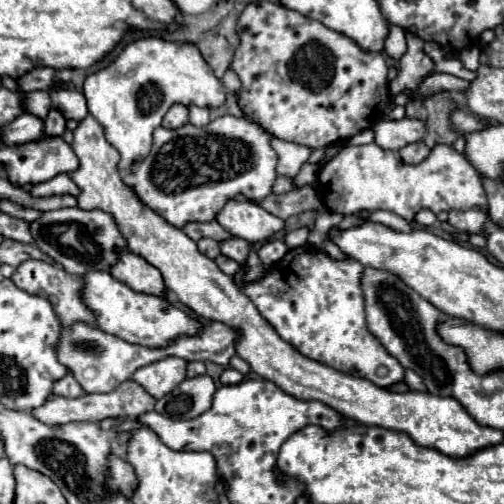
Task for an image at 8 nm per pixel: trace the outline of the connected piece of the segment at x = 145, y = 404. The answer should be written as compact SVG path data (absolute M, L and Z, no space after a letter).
M124 381L120 387L116 387L110 393L86 393L76 399L50 395L40 407L34 407L30 413L40 419L46 425L60 425L60 423L72 423L72 421L100 421L102 417L138 417L146 411L154 409L154 397L150 397L138 383Z

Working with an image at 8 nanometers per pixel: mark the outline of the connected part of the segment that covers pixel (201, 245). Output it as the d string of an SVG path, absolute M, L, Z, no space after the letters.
M202 237L202 239L198 241L198 249L200 249L202 255L206 255L206 257L210 257L210 259L214 259L216 255L220 255L218 241L214 241L214 239L210 239L210 237Z

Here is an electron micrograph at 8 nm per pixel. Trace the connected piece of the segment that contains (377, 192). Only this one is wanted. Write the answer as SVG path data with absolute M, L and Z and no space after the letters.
M376 143L362 147L344 147L334 155L316 175L316 191L328 211L340 215L354 215L360 211L384 209L396 213L404 221L412 223L416 213L430 209L440 211L468 211L478 207L488 215L486 191L476 169L448 143L438 143L430 155L418 163L408 165L400 161L392 151L378 147Z

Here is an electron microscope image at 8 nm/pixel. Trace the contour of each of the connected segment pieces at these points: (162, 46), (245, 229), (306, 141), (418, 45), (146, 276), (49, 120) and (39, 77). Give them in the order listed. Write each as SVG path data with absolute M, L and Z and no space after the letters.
M146 37L146 39L134 41L134 43L130 43L128 47L124 47L124 51L118 55L118 59L116 59L110 67L106 67L106 69L102 69L102 71L90 75L90 77L84 81L84 97L86 97L86 105L88 105L90 115L94 115L94 117L98 119L98 123L104 127L104 135L106 135L106 139L110 141L110 145L118 149L118 153L120 153L118 171L122 173L122 171L130 171L130 167L132 167L136 161L146 159L146 155L150 153L150 147L152 147L152 133L154 133L154 129L160 125L160 121L162 121L164 113L170 109L170 105L174 105L174 103L186 103L186 105L192 105L192 103L194 103L194 105L206 105L206 107L220 107L220 105L224 103L224 99L226 99L226 93L222 91L222 87L224 87L222 81L214 77L212 69L208 67L208 63L202 59L200 51L198 51L194 45L186 45L186 43L184 43L184 45L178 45L178 43L172 43L172 41L158 39L158 37Z
M228 199L226 205L216 213L216 221L234 237L242 237L250 243L260 243L276 235L284 221L252 201Z
M270 1L250 3L238 19L238 33L240 45L232 61L232 71L242 83L236 95L238 107L274 137L310 149L322 149L350 139L362 129L370 129L384 117L390 93L386 77L388 65L382 53L364 51L350 37L324 27L320 21L302 17L300 13Z
M408 33L406 39L408 39L408 51L398 61L400 71L398 71L396 79L390 81L392 95L400 95L402 91L410 91L410 89L418 87L422 83L422 79L434 69L432 59L424 53L424 41L414 33Z
M116 247L116 255L118 255L118 261L110 267L110 273L118 281L130 285L130 289L138 293L150 293L158 297L162 295L164 281L156 267L152 267L144 257L122 247Z
M50 109L48 111L48 117L44 119L44 131L46 135L62 135L64 133L64 125L66 125L66 119L62 117L62 113L58 109Z
M38 67L38 69L32 69L30 73L22 75L18 81L20 81L22 91L36 91L36 89L48 91L52 85L58 83L58 71Z

